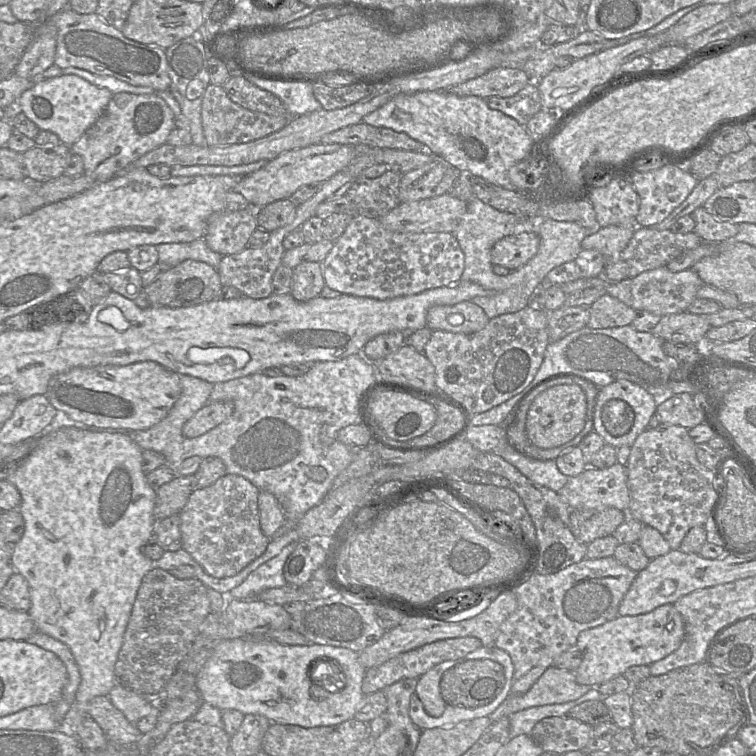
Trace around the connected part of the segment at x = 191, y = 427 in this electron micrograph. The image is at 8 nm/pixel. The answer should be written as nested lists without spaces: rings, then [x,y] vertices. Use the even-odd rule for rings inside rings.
[[[208,402],[184,424],[183,435],[187,438],[198,437],[224,422],[232,412],[232,402]]]

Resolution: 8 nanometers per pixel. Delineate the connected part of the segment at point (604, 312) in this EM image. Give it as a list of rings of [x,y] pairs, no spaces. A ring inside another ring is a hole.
[[[604,294],[590,306],[588,327],[593,329],[631,325],[636,310],[616,297]]]

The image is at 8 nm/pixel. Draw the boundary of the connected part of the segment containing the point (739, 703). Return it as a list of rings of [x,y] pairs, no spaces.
[[[707,661],[680,667],[669,671],[666,674],[659,676],[650,675],[646,679],[642,680],[636,685],[632,685],[630,690],[631,694],[631,707],[633,724],[632,731],[634,733],[634,739],[638,746],[658,747],[663,752],[678,753],[681,755],[701,754],[701,755],[713,755],[715,751],[726,741],[736,737],[738,730],[748,724],[748,709],[746,706],[745,698],[742,689],[738,683],[739,676],[728,675],[724,672],[720,672],[712,667]]]

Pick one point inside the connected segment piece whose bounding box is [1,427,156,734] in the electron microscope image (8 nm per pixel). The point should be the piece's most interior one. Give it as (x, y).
(88, 509)

